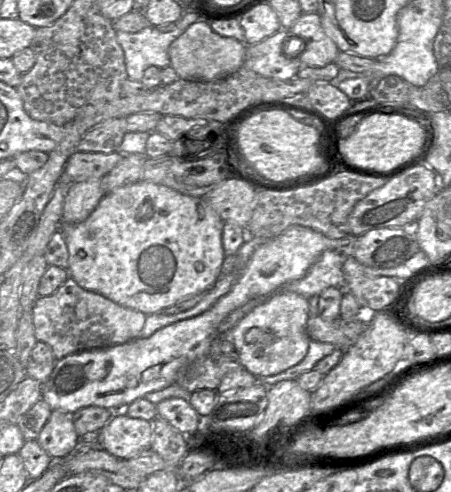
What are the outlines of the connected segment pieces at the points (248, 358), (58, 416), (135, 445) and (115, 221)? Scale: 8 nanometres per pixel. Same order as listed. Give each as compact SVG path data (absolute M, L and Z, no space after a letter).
M276 291L267 302L255 307L243 317L230 332L242 366L256 377L266 377L281 373L300 363L307 355L311 340L306 330L308 319L309 298L292 291Z
M52 410L37 442L52 459L62 459L77 450L80 437L74 428L73 413Z
M124 411L116 412L96 434L97 446L109 454L128 460L143 450L150 449L152 421L131 418Z
M138 181L136 183L119 187L100 200L90 216L77 224L61 224L60 231L63 234L69 253L68 272L77 284L89 291L99 293L113 302L145 315L161 313L164 309L175 305L186 297L192 297L205 290L209 290L221 275L222 264L226 257L222 246L222 231L224 221L220 215L211 207L203 197L193 197L182 194L172 188L159 185L149 181Z

